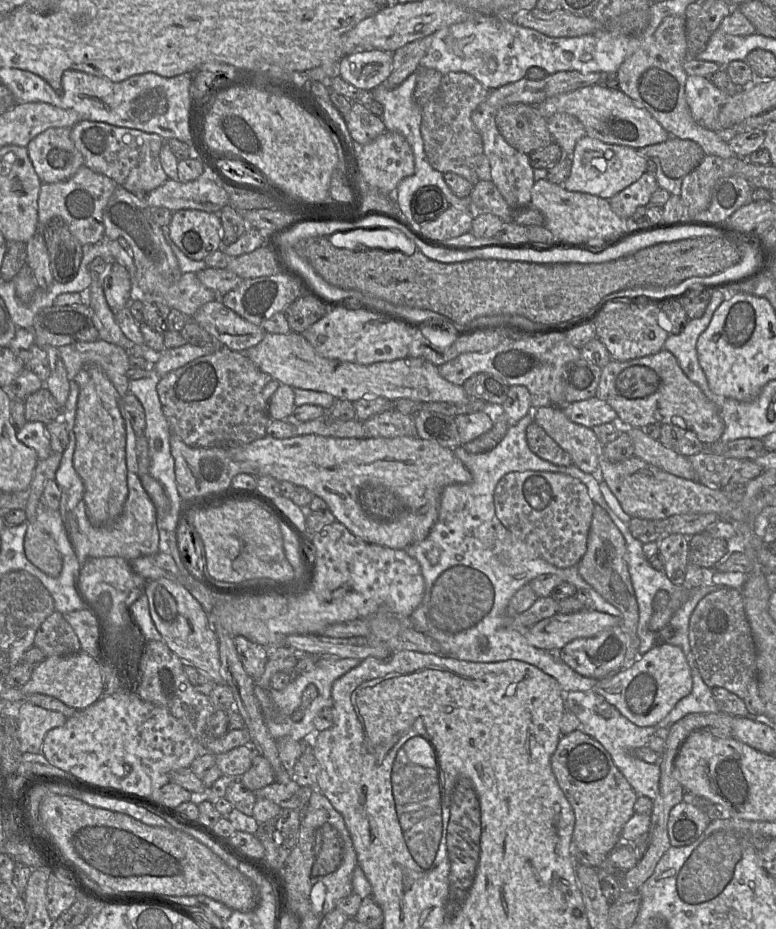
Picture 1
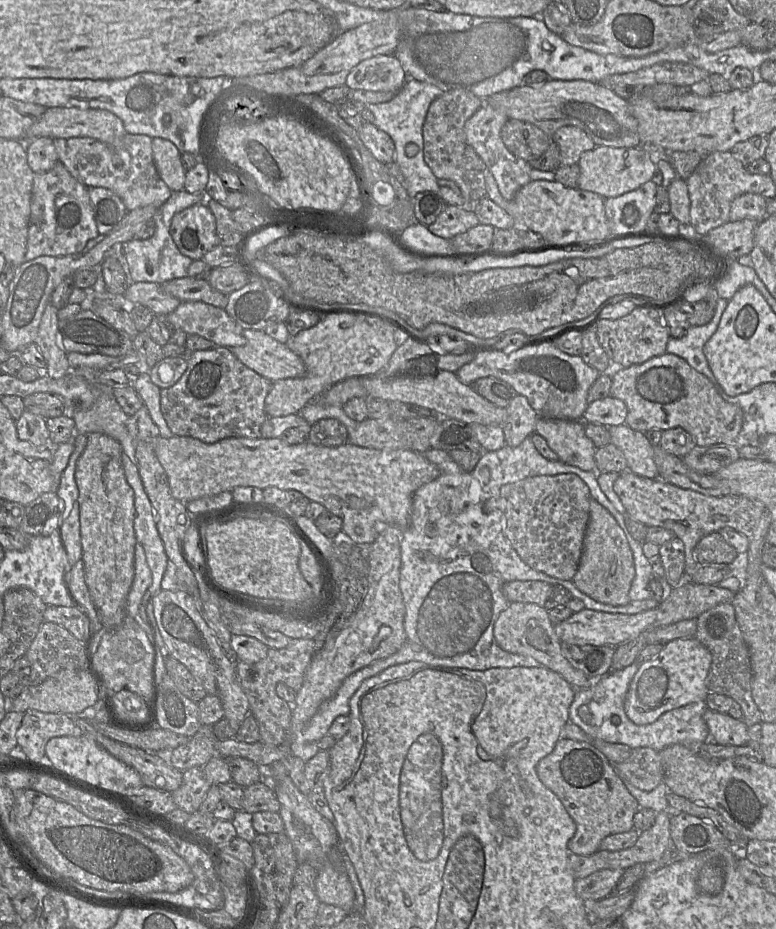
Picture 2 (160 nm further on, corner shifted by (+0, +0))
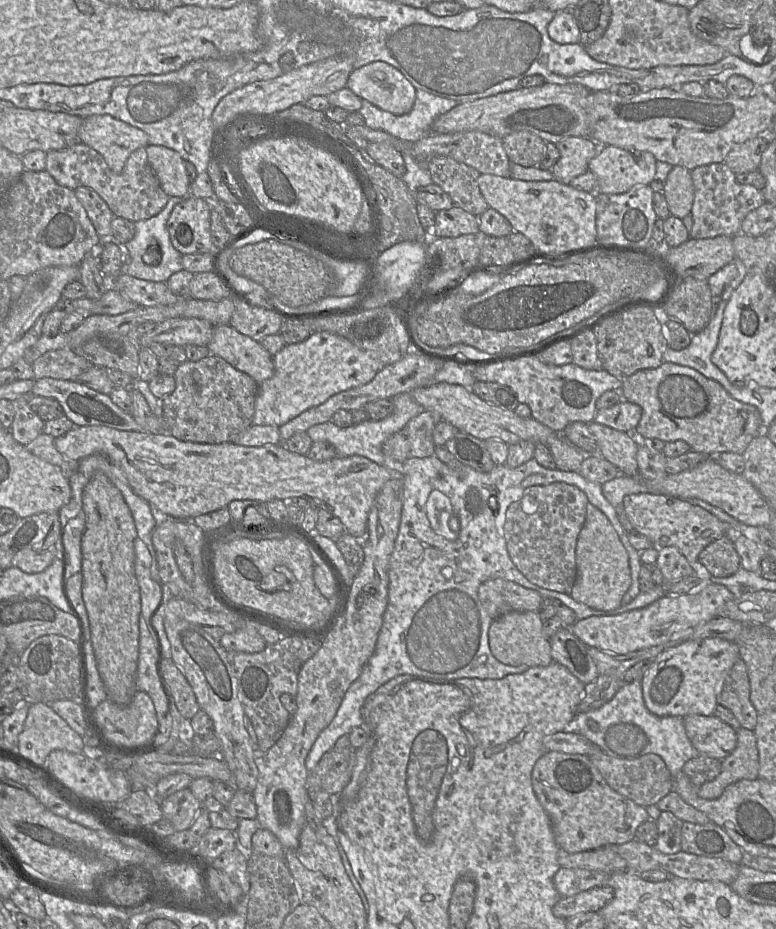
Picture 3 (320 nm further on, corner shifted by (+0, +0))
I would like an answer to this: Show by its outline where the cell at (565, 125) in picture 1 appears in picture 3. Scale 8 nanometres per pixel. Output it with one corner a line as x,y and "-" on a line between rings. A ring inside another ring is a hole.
567,137
556,144
560,151
560,158
551,168
554,180
569,184
571,180
588,171
588,164
598,153
599,144
588,137

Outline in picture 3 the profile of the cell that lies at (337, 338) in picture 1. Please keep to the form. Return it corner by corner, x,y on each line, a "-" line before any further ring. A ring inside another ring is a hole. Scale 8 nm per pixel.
331,332
312,333
303,342
285,345
273,356
273,363
273,376
259,384
253,425
285,425
331,396
369,383
381,370
375,352
360,349

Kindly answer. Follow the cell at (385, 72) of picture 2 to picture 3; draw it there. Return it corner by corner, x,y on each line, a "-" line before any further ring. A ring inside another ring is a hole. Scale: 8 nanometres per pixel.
383,61
354,69
346,87
394,115
409,113
416,99
416,88
412,83
397,68

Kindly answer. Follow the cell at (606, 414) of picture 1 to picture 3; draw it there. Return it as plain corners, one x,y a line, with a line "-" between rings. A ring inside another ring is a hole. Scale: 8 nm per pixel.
622,399
614,406
597,410
593,421
621,432
633,434
641,415
640,406

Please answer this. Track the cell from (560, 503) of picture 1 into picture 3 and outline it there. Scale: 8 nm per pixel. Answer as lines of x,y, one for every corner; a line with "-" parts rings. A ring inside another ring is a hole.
555,482
526,488
521,498
508,506
504,523
508,553
529,581
545,589
571,593
577,578
576,543
588,502
577,487

